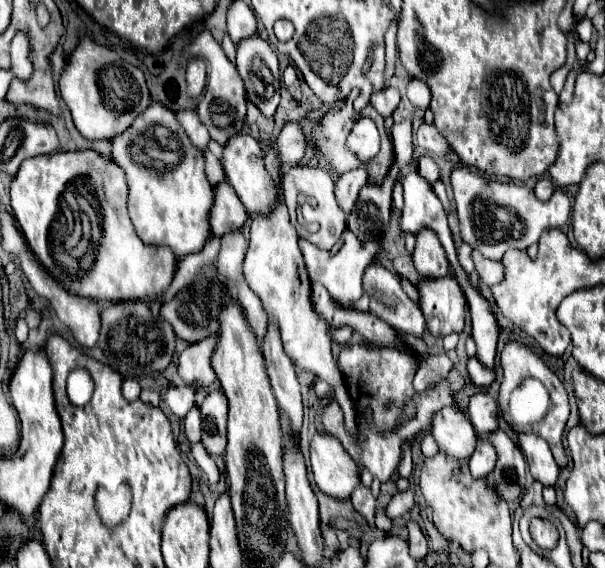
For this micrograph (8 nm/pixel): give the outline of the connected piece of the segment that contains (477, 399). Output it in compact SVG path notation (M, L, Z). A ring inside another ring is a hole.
M478 392L470 398L468 418L476 430L476 434L490 434L498 428L498 404L492 396Z

